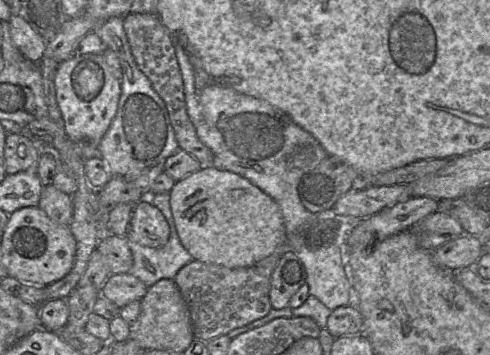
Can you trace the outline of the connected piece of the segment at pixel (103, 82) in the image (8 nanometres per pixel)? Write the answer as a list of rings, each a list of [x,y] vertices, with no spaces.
[[[101,53],[73,54],[58,64],[54,76],[56,99],[64,131],[73,142],[90,141],[99,145],[116,115],[121,81],[116,79]]]

